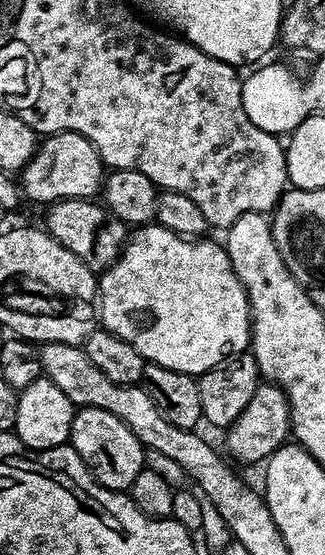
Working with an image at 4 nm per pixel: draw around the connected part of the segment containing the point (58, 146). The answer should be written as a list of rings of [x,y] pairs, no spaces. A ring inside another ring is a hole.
[[[50,133],[38,144],[31,160],[20,169],[19,189],[28,200],[30,197],[44,203],[80,197],[93,199],[102,192],[106,176],[107,166],[87,138],[78,133]]]

